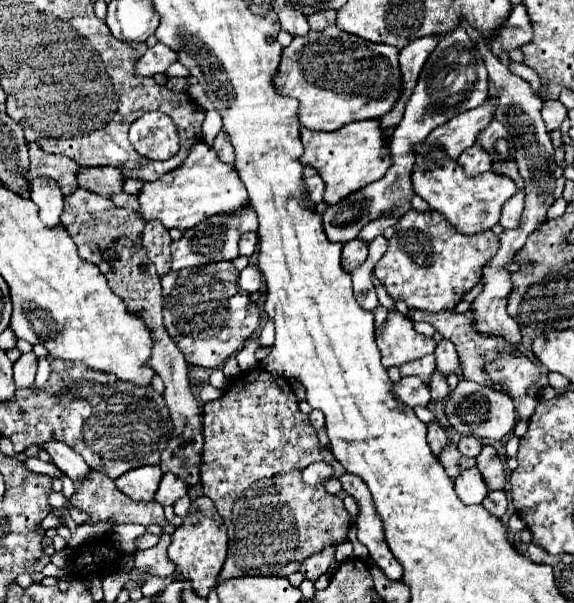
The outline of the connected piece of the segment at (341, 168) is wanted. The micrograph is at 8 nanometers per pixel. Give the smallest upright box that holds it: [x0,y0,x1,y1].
[301,120,391,204]

